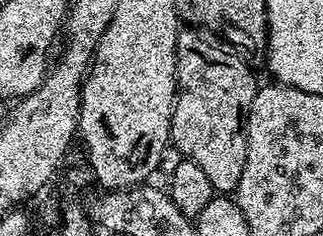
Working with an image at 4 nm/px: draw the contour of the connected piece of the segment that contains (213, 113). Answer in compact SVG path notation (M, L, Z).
M181 28L176 44L177 90L170 141L181 158L198 163L206 171L206 179L217 194L232 195L242 179L242 167L246 167L246 126L258 80L239 52L227 53L223 44L211 45L192 29Z

